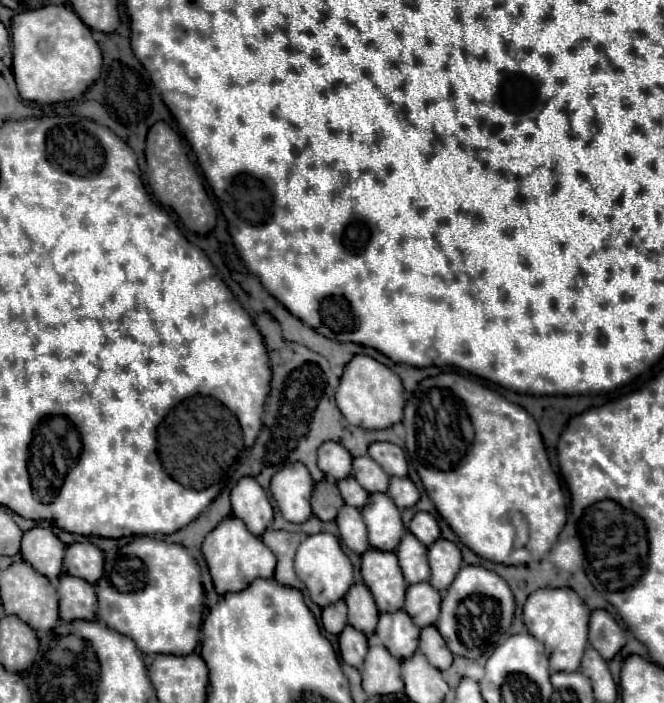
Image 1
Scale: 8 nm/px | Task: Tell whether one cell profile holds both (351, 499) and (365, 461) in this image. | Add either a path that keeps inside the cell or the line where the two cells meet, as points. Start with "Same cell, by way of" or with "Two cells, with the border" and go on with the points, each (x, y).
Two cells, with the border (351, 475), (360, 483), (360, 486), (363, 486), (364, 490), (367, 490), (370, 494)

